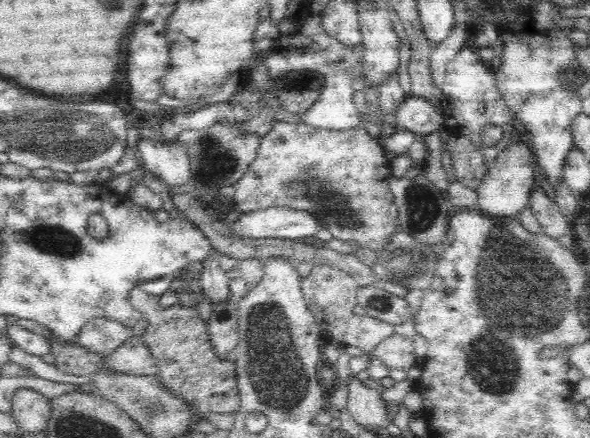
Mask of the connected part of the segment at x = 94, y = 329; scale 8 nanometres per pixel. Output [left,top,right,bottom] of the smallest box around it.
[75,317,131,357]

